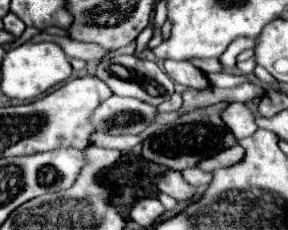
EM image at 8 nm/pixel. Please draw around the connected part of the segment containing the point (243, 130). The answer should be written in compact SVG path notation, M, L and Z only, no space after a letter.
M233 102L227 108L223 108L221 118L225 118L225 126L229 126L229 130L233 132L233 136L237 140L243 140L257 130L257 126L253 122L253 114L241 102Z

